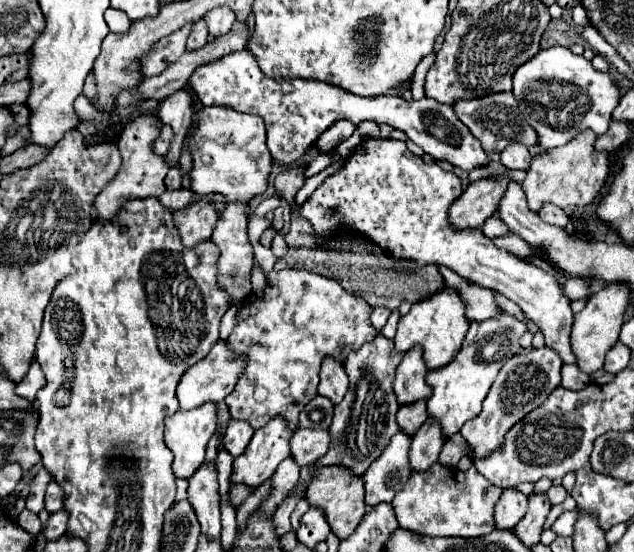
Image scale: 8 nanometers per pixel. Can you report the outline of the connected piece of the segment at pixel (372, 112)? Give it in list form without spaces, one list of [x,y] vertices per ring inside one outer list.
[[[240,50],[226,56],[224,60],[216,60],[214,64],[204,64],[194,72],[194,76],[190,76],[190,88],[196,92],[204,106],[222,106],[242,114],[262,116],[270,136],[268,150],[274,162],[280,164],[290,164],[298,160],[304,150],[312,146],[318,136],[336,120],[354,120],[354,124],[362,120],[374,120],[378,124],[386,122],[392,128],[406,132],[408,138],[418,144],[426,154],[438,160],[448,160],[450,164],[462,170],[472,170],[488,162],[488,156],[478,144],[478,140],[458,120],[458,116],[448,104],[440,104],[436,100],[430,100],[428,96],[410,102],[400,96],[364,98],[354,96],[350,92],[342,92],[330,84],[322,84],[316,80],[274,80],[262,74],[250,50]]]

